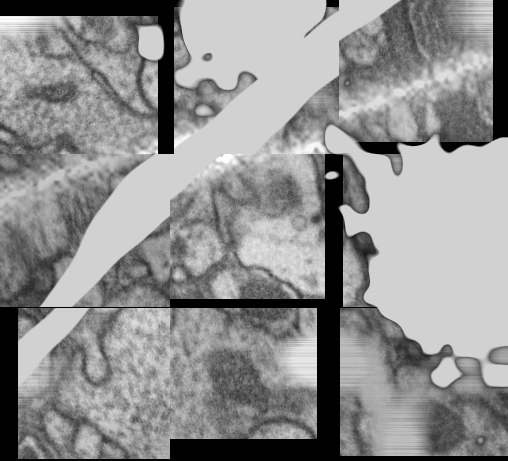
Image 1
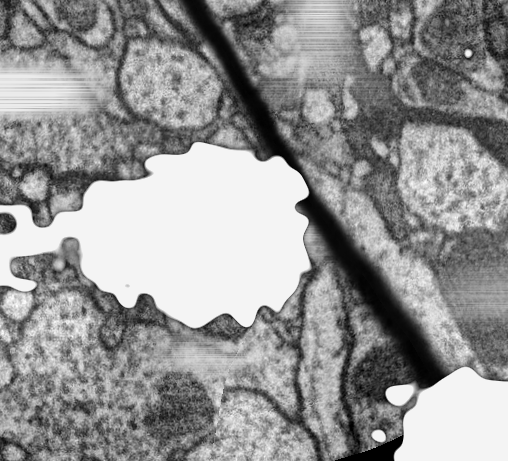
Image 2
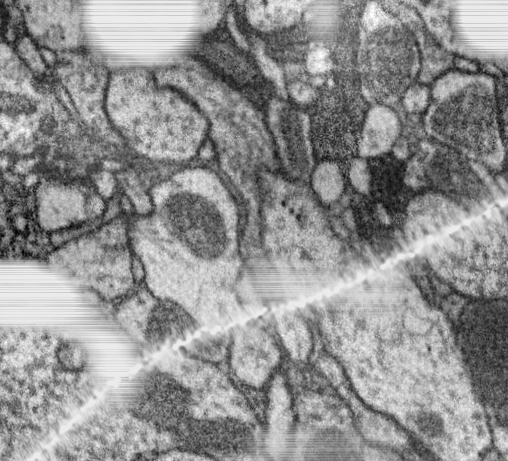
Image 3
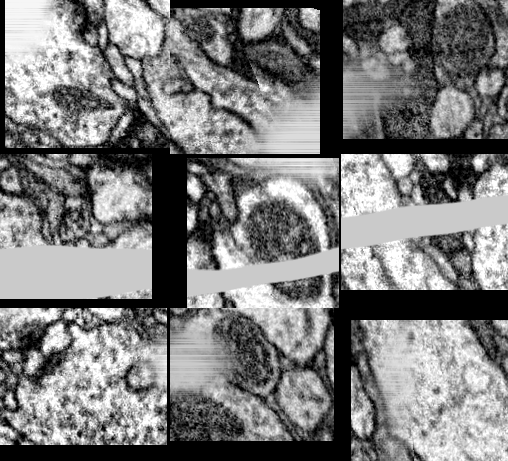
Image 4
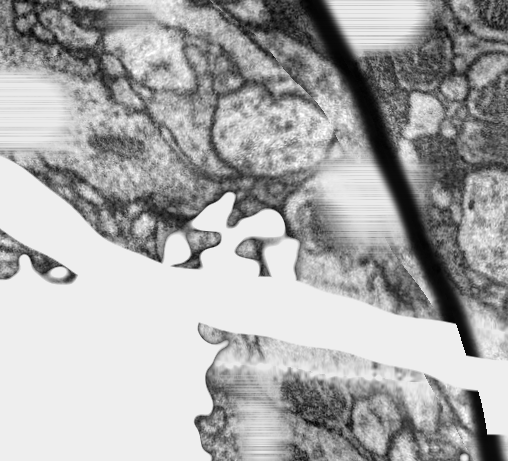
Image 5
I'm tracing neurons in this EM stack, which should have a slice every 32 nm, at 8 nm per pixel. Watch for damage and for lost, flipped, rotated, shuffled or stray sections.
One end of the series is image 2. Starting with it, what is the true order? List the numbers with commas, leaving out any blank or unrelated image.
2, 1, 5, 3, 4

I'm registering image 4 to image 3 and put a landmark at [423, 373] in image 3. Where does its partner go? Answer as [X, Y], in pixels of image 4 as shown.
[482, 431]

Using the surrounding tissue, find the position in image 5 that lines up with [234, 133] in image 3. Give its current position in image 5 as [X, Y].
[336, 101]

